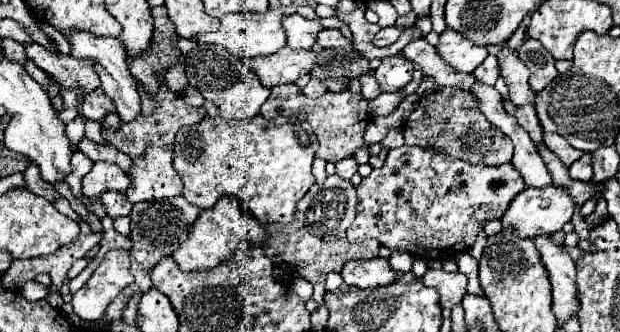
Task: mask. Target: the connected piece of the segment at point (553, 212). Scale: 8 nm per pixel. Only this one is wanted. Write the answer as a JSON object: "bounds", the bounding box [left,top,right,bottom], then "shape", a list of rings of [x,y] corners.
{"bounds":[503,185,575,237],"shape":[[[547,185],[547,189],[531,189],[527,187],[523,193],[519,193],[519,197],[515,197],[515,201],[511,201],[509,209],[503,215],[503,227],[513,227],[517,231],[519,237],[535,237],[539,231],[543,233],[557,233],[561,231],[561,227],[571,221],[573,213],[575,213],[575,201],[569,195],[567,189],[559,189],[557,185]]]}

